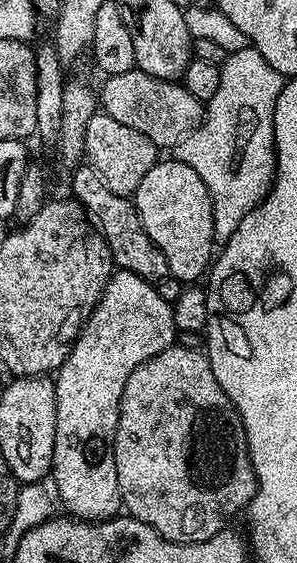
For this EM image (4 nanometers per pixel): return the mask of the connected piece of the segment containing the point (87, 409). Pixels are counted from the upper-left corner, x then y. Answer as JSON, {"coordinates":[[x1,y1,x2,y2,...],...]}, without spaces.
{"coordinates":[[120,269,108,279,108,286,100,296,100,302,84,322,79,336,72,344,62,368,55,374,56,383,56,442,52,456,51,480,56,480,55,496,64,504,71,516,82,521,107,521,121,512,118,471,114,467,114,443,120,418,120,396,126,387,126,379,142,363,154,355,166,351,177,340,178,330,172,314,173,306,162,299,159,288]]}

